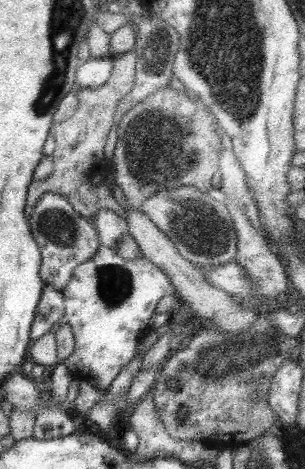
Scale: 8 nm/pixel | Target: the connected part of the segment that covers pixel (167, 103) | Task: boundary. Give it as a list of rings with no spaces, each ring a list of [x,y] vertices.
[[[169,89],[155,90],[137,102],[118,122],[117,141],[112,155],[111,169],[114,171],[115,185],[121,189],[129,207],[140,210],[142,201],[160,191],[177,187],[191,187],[199,193],[207,194],[211,189],[211,178],[218,171],[220,139],[215,132],[211,115],[201,103],[191,95]]]

